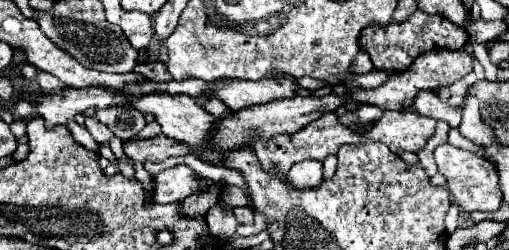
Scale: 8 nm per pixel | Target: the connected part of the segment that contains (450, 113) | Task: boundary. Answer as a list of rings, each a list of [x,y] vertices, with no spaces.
[[[420,91],[414,99],[414,109],[418,109],[420,115],[428,115],[438,121],[446,121],[450,127],[458,127],[462,121],[462,111],[456,107],[450,107],[438,99],[438,95],[430,91]]]

